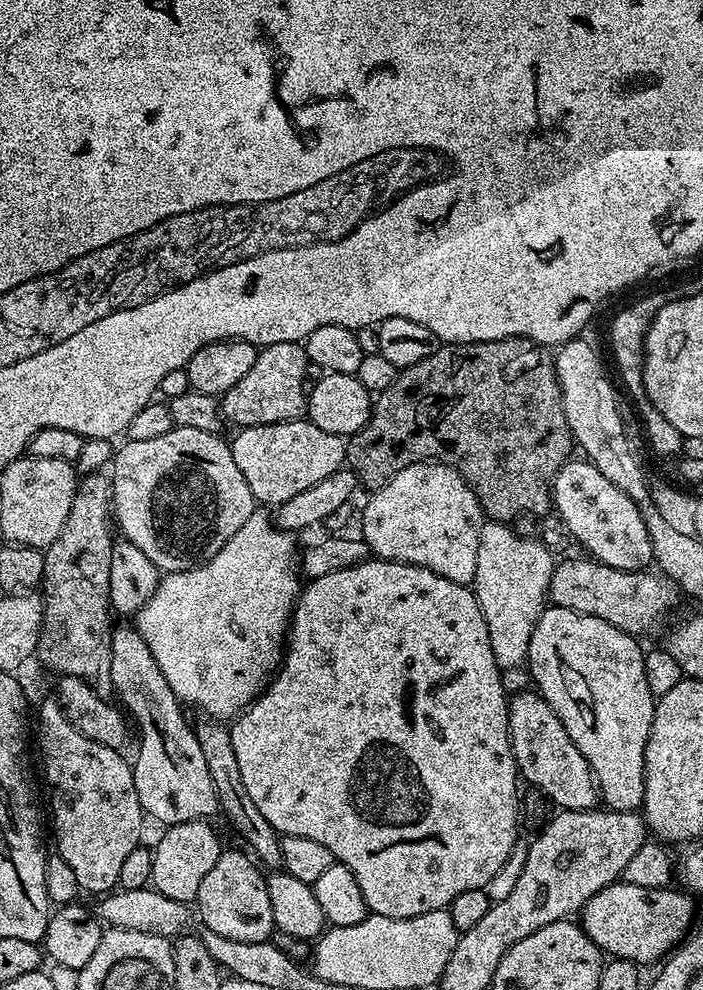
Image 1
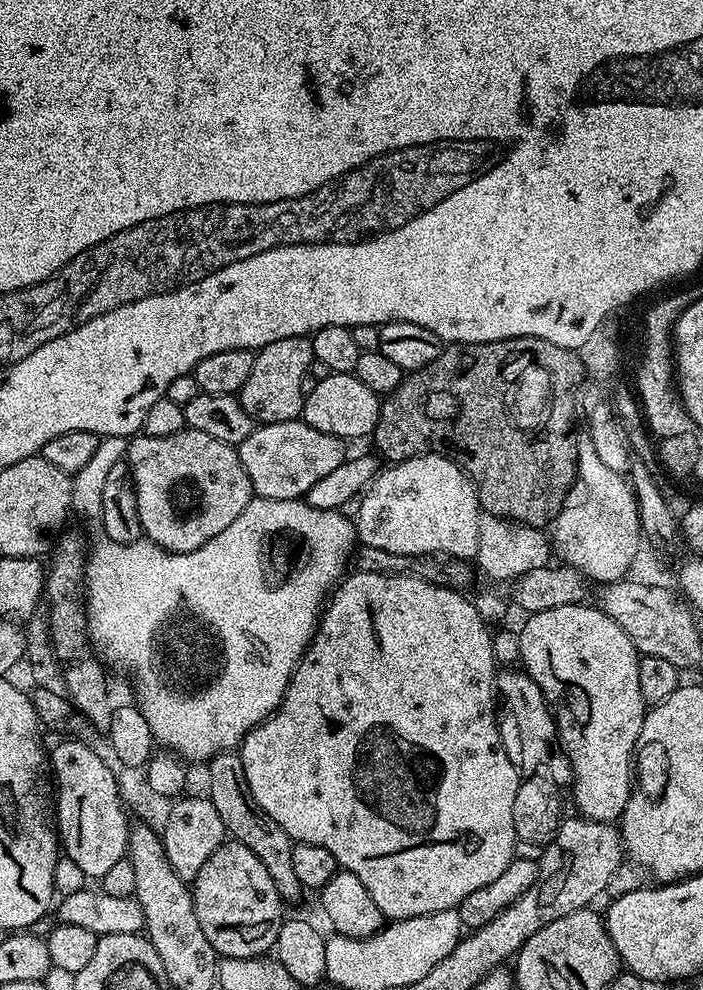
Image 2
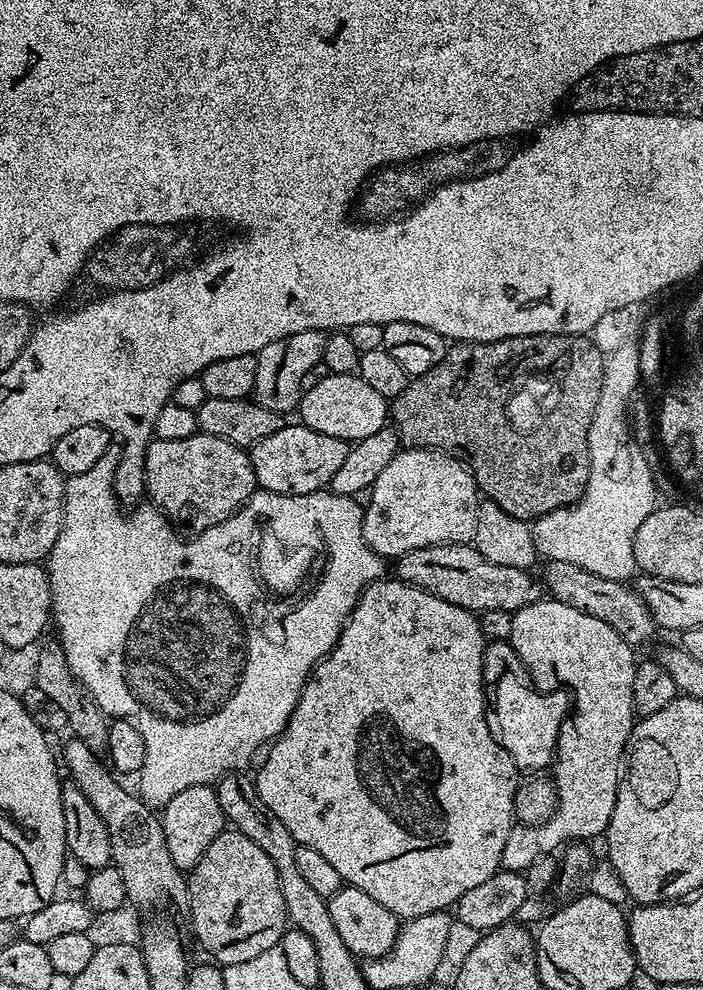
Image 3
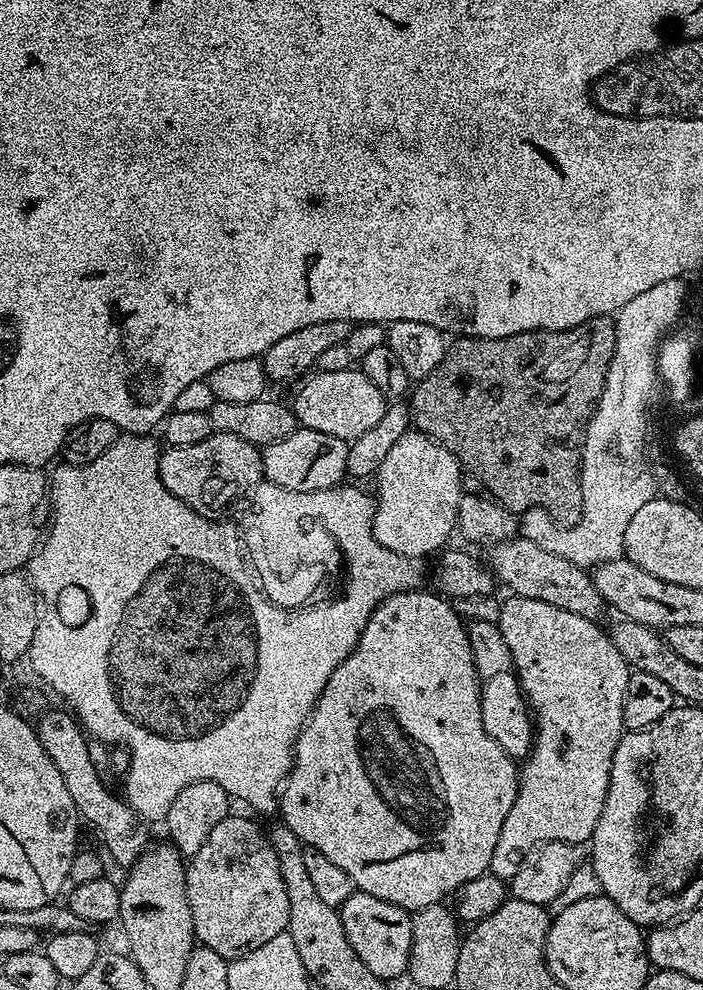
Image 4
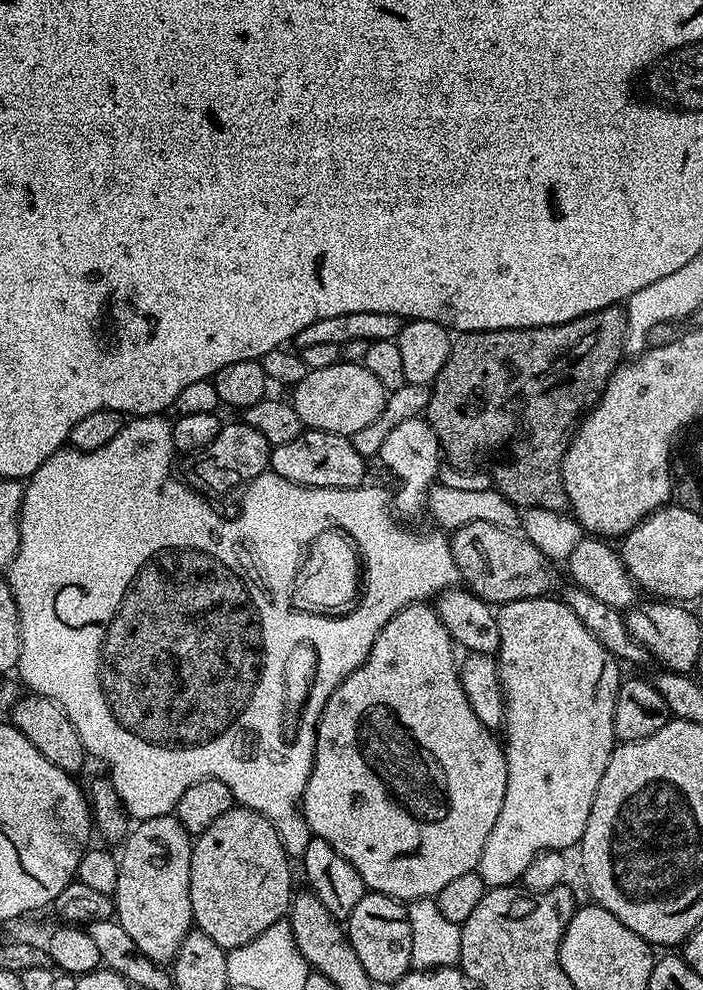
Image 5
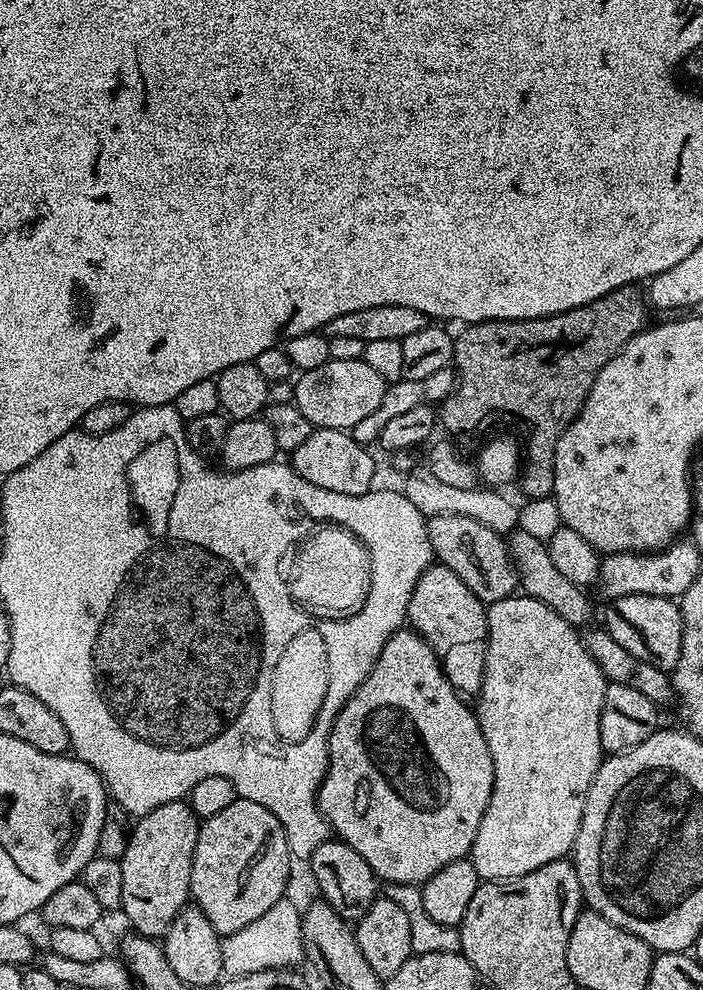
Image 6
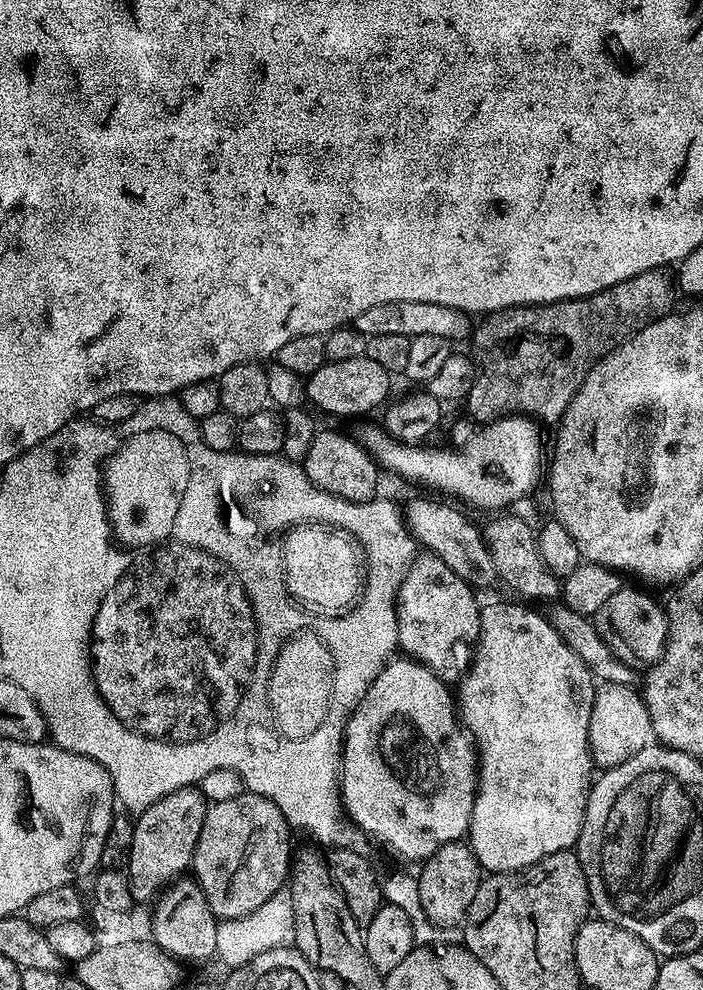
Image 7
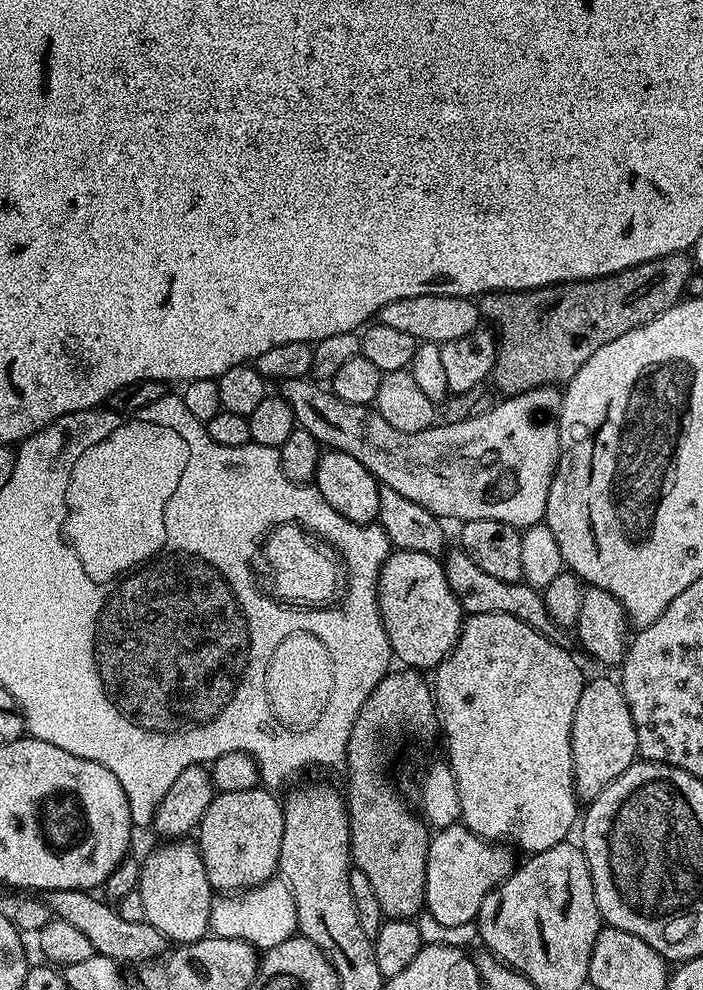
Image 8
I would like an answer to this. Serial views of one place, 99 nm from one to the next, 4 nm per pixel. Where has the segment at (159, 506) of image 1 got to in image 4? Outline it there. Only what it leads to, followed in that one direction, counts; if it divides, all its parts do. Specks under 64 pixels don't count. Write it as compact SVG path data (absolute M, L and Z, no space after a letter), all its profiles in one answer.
M213 431L195 446L165 447L160 454L160 477L162 486L174 494L186 506L193 508L200 516L211 517L220 514L231 500L251 493L264 480L262 451L257 445L238 438L238 434Z

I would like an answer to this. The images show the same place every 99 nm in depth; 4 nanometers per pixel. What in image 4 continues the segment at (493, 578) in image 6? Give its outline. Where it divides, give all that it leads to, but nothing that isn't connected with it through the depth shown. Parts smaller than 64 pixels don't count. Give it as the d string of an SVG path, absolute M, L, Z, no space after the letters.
M521 535L493 543L491 548L486 563L493 577L499 583L501 580L511 595L550 602L550 606L558 606L558 610L570 610L570 614L578 614L593 622L599 621L599 616L606 612L604 598L598 592L598 586L594 586L587 567L570 562L550 550L542 550L538 542L530 542Z

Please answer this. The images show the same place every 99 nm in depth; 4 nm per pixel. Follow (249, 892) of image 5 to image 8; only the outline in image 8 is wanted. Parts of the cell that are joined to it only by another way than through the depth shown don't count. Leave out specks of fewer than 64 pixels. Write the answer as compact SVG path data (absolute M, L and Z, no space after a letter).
M266 788L216 792L206 814L200 819L198 843L202 862L206 866L206 878L210 878L210 886L217 893L247 892L277 875L284 809L281 801L275 800Z

